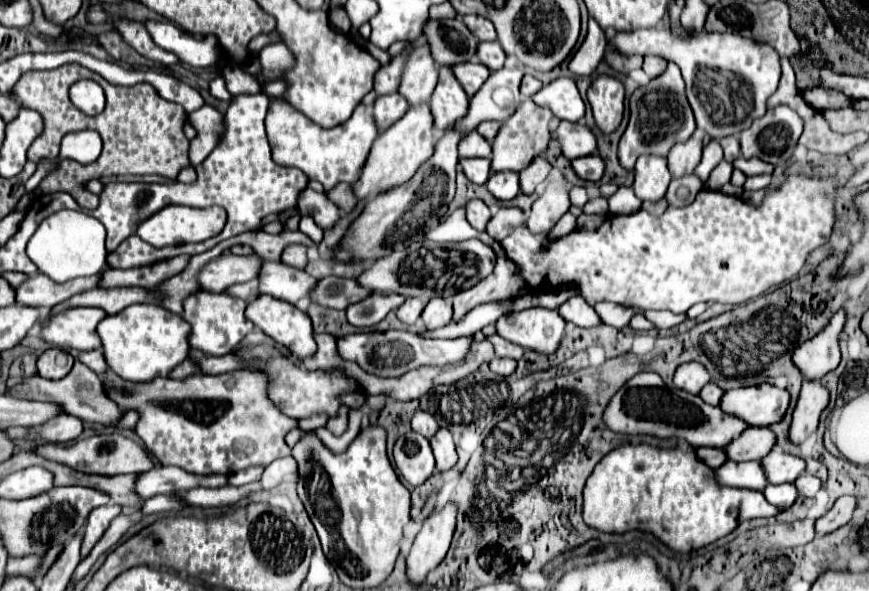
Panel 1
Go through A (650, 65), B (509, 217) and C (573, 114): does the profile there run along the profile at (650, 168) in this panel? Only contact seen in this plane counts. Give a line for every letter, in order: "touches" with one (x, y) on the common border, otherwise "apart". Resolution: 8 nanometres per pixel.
A: apart
B: apart
C: apart

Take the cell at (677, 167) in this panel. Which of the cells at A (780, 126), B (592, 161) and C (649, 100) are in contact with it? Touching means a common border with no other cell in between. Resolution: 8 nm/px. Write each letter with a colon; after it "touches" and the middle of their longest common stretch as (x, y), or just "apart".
A: apart
B: apart
C: touches (678, 143)

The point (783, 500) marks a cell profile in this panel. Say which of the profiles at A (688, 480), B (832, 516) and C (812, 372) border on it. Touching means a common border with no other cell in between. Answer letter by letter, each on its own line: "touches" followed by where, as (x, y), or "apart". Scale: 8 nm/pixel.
A: touches (769, 501)
B: apart
C: apart

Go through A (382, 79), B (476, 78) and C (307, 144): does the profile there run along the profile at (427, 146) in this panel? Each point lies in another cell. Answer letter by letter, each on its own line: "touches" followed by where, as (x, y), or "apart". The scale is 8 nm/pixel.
A: apart
B: apart
C: touches (366, 159)

